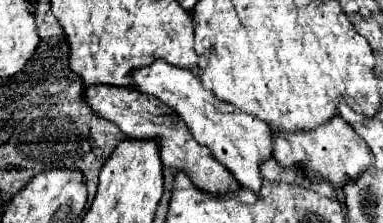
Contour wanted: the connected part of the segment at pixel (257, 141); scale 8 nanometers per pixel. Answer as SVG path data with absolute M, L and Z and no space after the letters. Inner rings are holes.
M155 60L151 66L133 70L129 76L135 90L153 94L163 104L171 106L183 118L193 138L199 144L207 146L211 154L235 176L235 180L243 188L249 188L259 196L263 184L261 164L273 156L273 132L263 120L257 120L251 114L239 112L231 104L221 102L213 96L211 90L203 88L199 76L193 70L167 64L165 60Z

